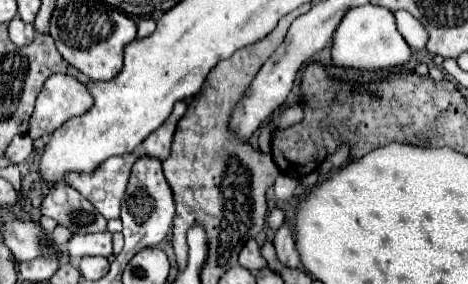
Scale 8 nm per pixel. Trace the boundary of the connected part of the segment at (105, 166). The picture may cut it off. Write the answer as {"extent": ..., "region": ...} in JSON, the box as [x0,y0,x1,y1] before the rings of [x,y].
{"extent":[63,150,139,220],"region":[[[139,150],[123,156],[111,156],[89,174],[67,172],[63,176],[63,182],[79,190],[107,220],[119,218],[129,174],[139,156]]]}

